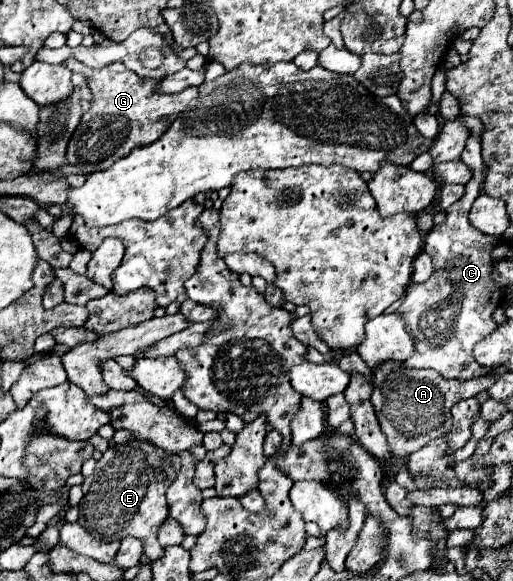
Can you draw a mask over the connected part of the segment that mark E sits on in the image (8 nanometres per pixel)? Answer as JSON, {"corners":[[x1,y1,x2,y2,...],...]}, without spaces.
{"corners":[[127,438,121,444,111,446,97,462,95,474,83,482,83,498,79,502,79,524,99,540,121,540,135,536,143,542,145,554,151,560,163,556,163,546,157,540,159,526,169,518,165,492,177,478,181,460,163,448,151,446,151,442]]}

